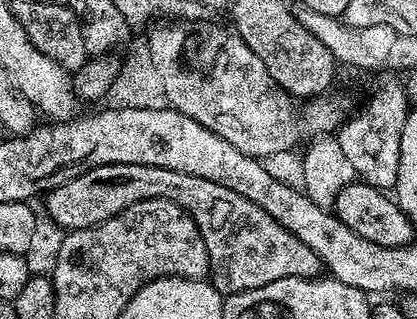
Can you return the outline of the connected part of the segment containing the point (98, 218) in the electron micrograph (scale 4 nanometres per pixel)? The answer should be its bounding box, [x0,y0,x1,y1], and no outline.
[46,163,324,297]

